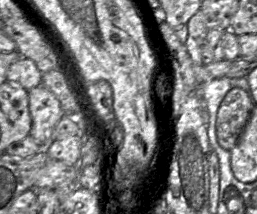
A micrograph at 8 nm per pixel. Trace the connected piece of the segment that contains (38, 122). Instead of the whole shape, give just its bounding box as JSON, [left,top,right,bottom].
[28,85,64,144]

